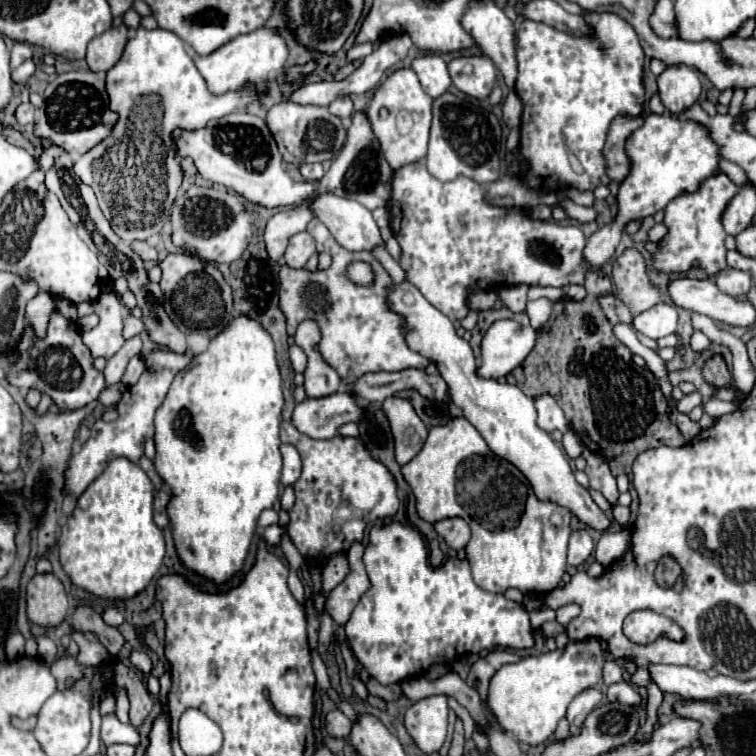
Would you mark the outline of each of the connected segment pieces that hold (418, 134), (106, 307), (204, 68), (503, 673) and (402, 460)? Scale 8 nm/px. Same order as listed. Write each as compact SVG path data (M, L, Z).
M402 68L390 74L386 82L378 86L374 98L366 108L366 114L392 170L422 160L426 156L428 132L432 122L432 98L420 88L420 82L412 68Z
M108 290L102 292L92 302L92 306L94 306L94 312L98 314L100 322L98 322L96 328L82 334L84 344L90 348L94 358L98 358L98 356L110 358L124 344L124 336L122 336L124 310L122 310L120 302L116 300L116 296L110 294Z
M258 28L248 34L240 34L228 44L220 46L216 52L208 56L196 56L196 68L208 82L208 88L212 94L224 94L228 90L242 88L246 84L262 84L270 78L276 78L280 70L284 68L288 58L288 46L286 40L282 38L280 30L276 28Z
M596 640L570 642L564 650L546 652L540 656L528 656L514 664L504 664L490 680L486 706L492 712L492 720L516 740L538 746L546 742L558 722L566 716L570 700L584 688L590 688L602 680L604 654Z
M386 398L382 408L386 408L386 416L394 434L396 460L400 466L404 466L422 450L428 428L418 418L412 404L404 398Z

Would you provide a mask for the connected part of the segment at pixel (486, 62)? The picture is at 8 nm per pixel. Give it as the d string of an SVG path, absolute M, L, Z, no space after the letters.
M468 56L450 62L452 84L474 98L488 98L496 82L496 66L488 56Z

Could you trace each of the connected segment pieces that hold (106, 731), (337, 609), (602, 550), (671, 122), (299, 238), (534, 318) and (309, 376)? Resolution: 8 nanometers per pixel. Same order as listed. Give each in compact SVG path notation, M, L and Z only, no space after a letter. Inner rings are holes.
M106 714L102 716L102 740L104 744L114 744L114 742L124 742L124 744L132 744L136 746L140 742L140 734L136 732L134 726L128 726L128 724L122 724L116 714Z
M354 542L348 548L348 562L350 574L342 584L338 584L326 598L324 610L332 616L336 624L346 624L354 606L358 604L360 596L370 588L370 580L362 566L362 542Z
M620 530L620 532L604 532L602 538L596 544L596 550L594 550L596 562L600 562L602 566L608 566L614 560L616 546L628 546L626 532L624 530Z
M646 114L644 124L632 132L626 140L626 154L630 158L630 172L622 180L616 202L618 214L612 224L598 228L586 242L584 260L594 268L604 266L615 254L624 226L632 220L642 220L644 216L654 216L680 192L694 192L702 180L718 174L720 152L718 146L708 138L708 132L696 122L680 122L666 114Z
M300 232L300 234L292 236L292 240L286 248L286 254L284 254L284 262L290 268L302 268L314 252L316 252L314 238L308 232Z
M538 298L536 304L534 304L534 302L528 302L526 314L528 314L528 318L530 318L532 328L542 328L542 326L548 322L550 310L552 310L552 302L546 300L546 298Z
M306 350L306 370L304 370L304 390L308 398L322 398L338 392L340 378L338 374L322 360L320 352Z

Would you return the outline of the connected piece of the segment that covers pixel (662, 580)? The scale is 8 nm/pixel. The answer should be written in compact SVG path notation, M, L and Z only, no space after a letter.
M672 558L660 560L660 564L658 564L658 568L656 568L656 580L658 580L660 586L670 588L670 586L676 582L678 576L680 576L680 566L678 566Z

